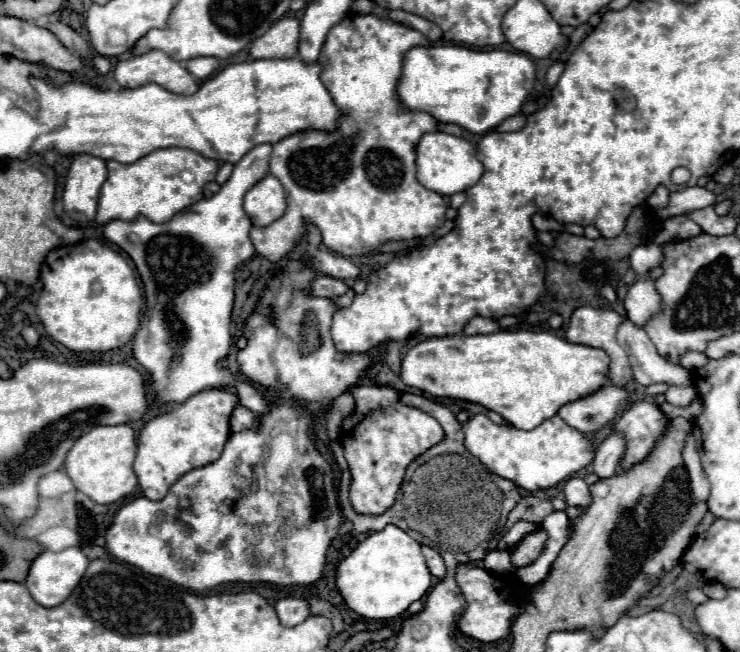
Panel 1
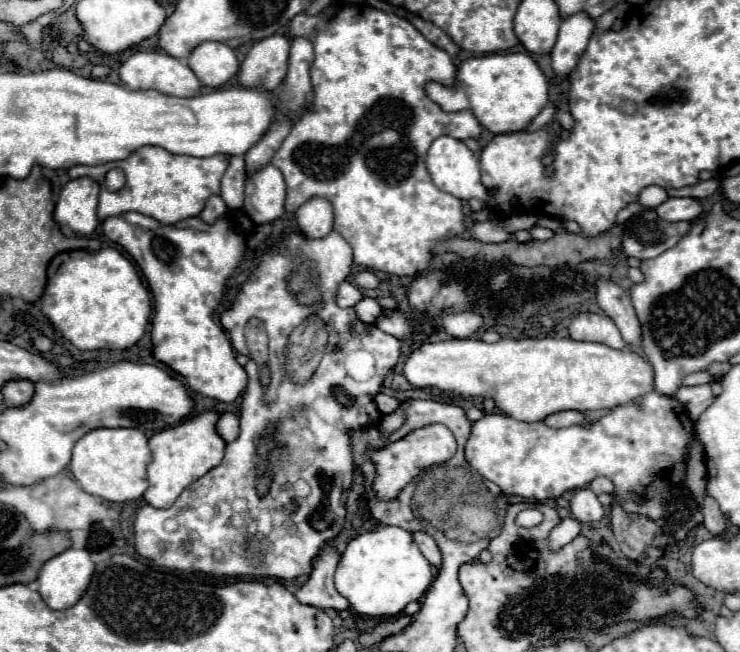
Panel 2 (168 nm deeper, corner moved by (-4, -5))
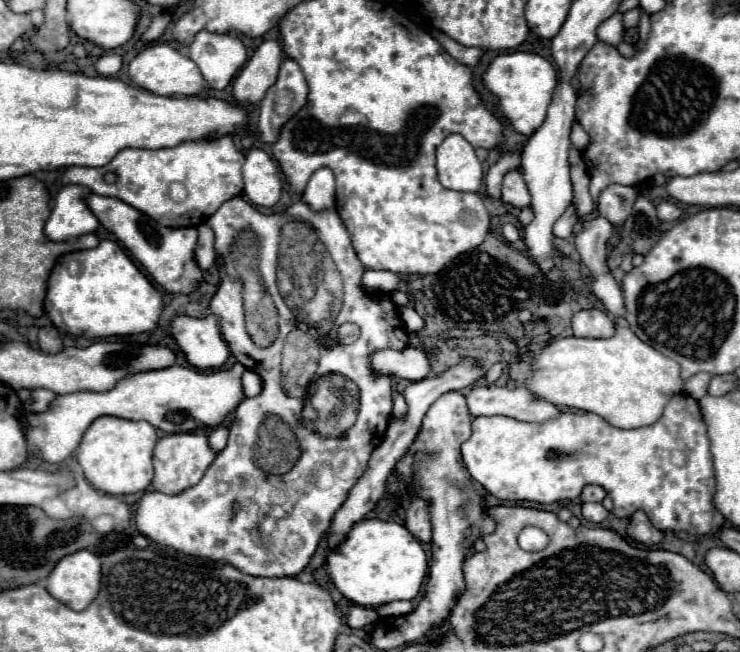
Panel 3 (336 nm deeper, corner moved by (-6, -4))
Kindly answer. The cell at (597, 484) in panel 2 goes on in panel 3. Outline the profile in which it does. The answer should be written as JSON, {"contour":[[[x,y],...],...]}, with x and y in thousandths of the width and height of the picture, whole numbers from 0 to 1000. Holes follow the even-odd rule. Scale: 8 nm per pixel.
{"contour":[[[792,745],[789,752],[786,752],[786,770],[792,770],[792,767],[797,767],[797,770],[814,770],[816,767],[816,761],[819,761],[819,752],[814,748],[814,745]]]}

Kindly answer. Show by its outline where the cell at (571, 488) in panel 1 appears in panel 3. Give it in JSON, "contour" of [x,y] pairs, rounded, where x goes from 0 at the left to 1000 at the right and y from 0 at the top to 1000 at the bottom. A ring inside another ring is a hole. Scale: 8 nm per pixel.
{"contour":[[[789,770],[786,791],[789,791],[789,798],[795,798],[800,804],[811,804],[822,791],[822,782],[811,770]]]}

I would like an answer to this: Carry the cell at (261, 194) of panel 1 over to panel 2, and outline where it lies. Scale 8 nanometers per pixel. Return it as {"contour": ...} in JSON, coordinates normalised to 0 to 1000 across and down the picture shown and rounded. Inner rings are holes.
{"contour":[[[368,250],[332,268],[330,324],[346,345],[357,345],[381,333],[384,305],[386,281],[381,265]]]}

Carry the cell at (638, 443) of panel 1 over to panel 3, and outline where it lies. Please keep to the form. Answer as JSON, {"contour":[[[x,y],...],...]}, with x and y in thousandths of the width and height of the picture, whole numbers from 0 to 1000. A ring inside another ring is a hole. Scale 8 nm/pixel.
{"contour":[[[927,604],[908,607],[884,653],[859,660],[832,656],[797,632],[759,632],[754,644],[738,650],[700,647],[686,638],[649,638],[638,647],[638,669],[624,681],[624,702],[635,730],[676,767],[746,773],[754,767],[778,767],[792,742],[808,742],[827,764],[835,794],[851,794],[859,782],[870,782],[889,813],[924,813],[932,819],[970,816],[978,804],[976,788],[962,776],[968,742],[954,650],[943,617]]]}

